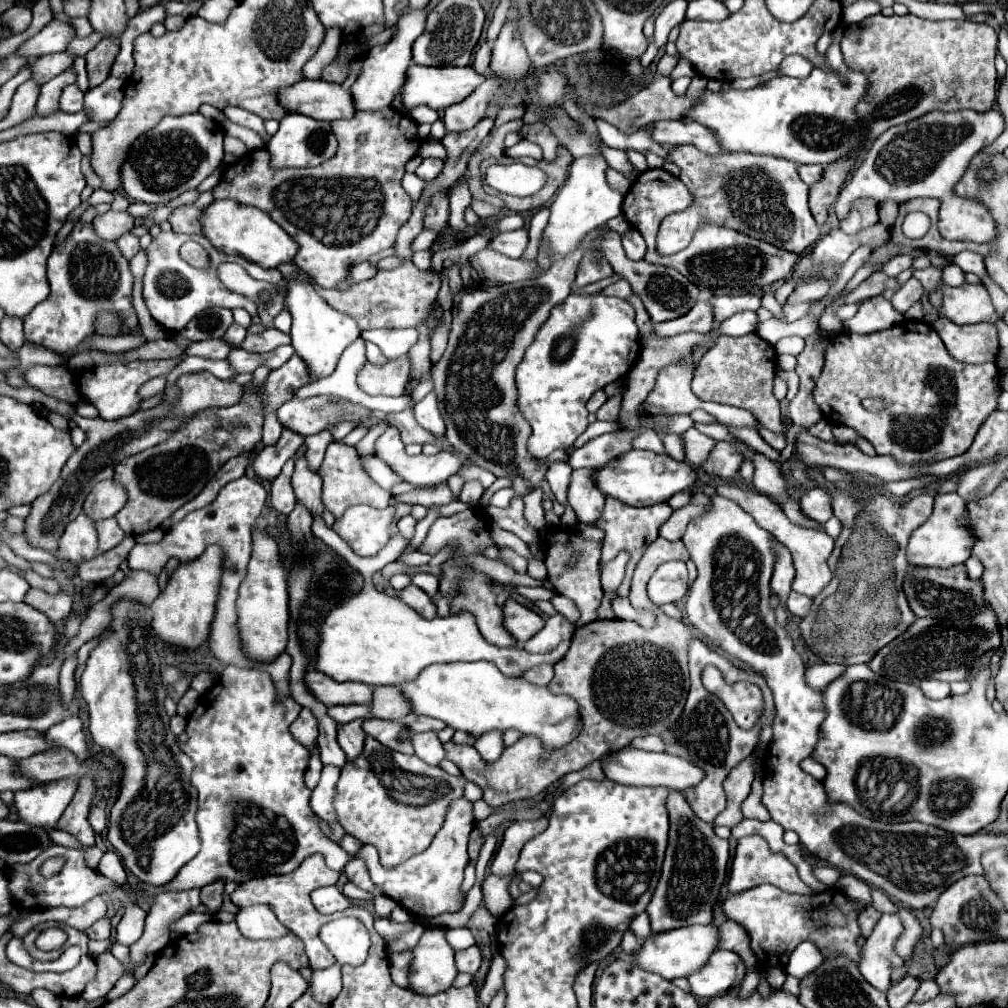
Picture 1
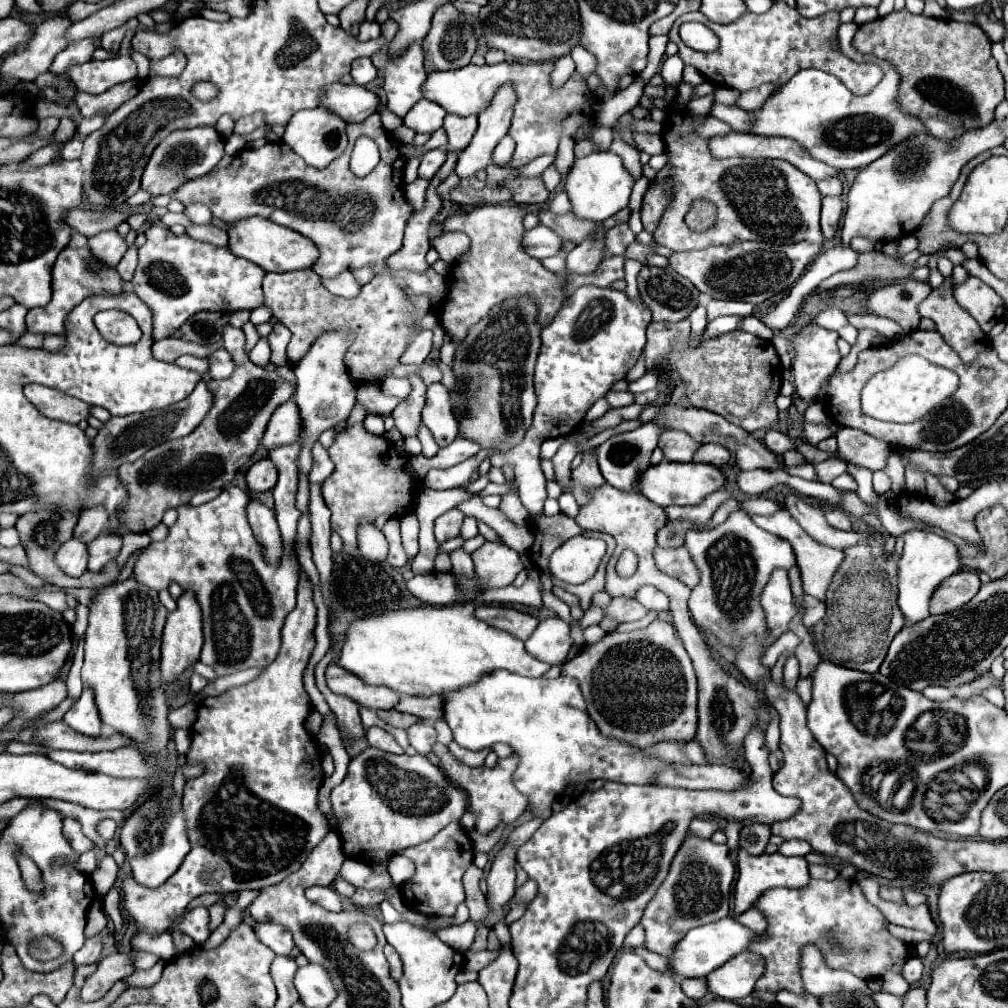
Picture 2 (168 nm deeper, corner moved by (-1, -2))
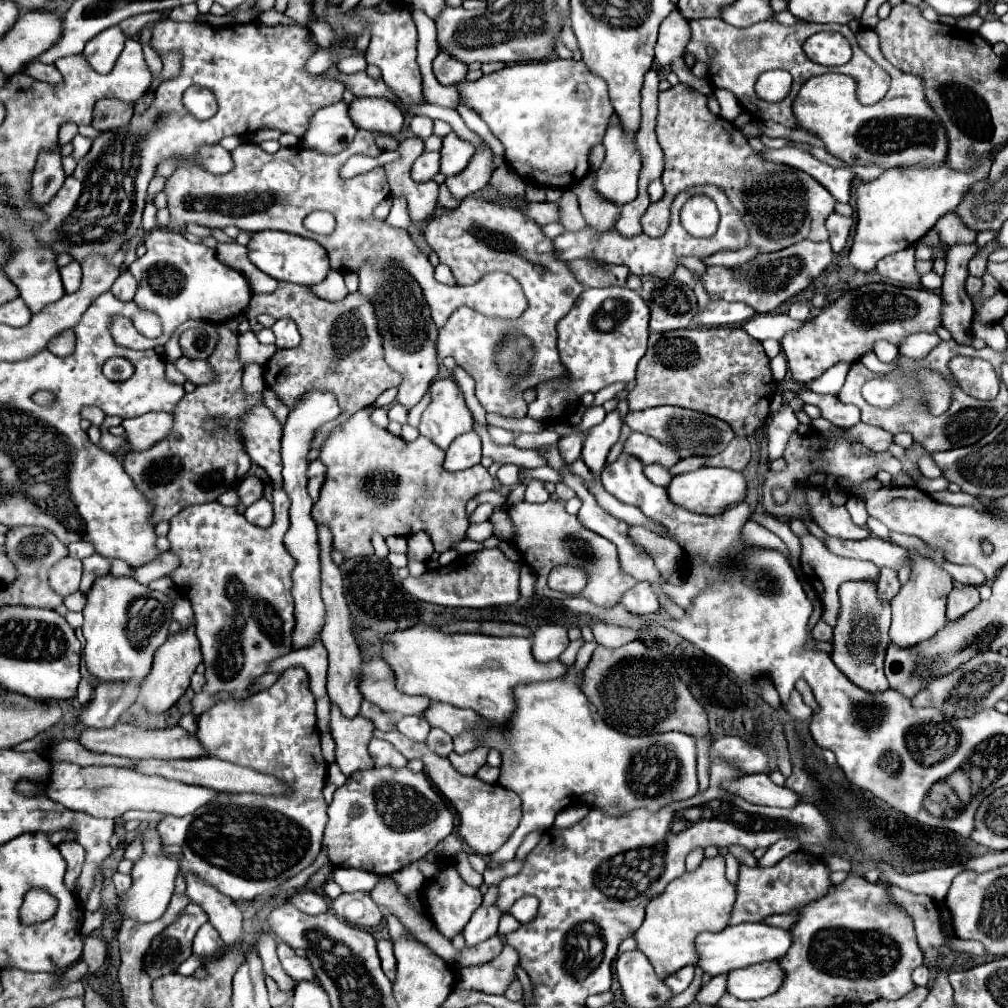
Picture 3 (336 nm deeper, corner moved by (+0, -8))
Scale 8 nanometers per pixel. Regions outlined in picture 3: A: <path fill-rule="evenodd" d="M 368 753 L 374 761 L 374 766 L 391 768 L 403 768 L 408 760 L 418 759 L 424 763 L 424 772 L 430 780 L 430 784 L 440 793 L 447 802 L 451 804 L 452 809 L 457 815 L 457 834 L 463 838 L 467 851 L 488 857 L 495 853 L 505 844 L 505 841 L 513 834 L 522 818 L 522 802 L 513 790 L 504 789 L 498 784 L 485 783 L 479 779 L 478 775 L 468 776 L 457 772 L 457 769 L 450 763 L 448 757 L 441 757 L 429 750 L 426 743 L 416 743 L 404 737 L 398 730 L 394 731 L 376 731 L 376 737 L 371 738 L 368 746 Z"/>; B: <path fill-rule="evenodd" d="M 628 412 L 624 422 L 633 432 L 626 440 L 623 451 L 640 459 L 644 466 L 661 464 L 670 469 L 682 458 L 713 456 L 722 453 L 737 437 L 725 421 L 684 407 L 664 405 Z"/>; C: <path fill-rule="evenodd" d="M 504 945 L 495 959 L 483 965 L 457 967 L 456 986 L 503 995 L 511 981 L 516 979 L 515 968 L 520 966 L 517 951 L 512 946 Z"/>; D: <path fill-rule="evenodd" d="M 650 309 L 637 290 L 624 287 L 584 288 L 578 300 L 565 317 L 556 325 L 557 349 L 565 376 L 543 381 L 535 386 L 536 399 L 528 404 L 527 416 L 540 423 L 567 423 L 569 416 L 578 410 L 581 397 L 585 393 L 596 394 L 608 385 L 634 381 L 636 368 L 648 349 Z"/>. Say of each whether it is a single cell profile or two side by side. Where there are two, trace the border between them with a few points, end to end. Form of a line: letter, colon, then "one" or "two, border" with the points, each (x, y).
A: two, border (376, 736), (386, 739), (407, 760)
B: two, border (633, 432), (638, 431), (650, 435), (664, 444), (668, 444), (681, 458)
C: one
D: one

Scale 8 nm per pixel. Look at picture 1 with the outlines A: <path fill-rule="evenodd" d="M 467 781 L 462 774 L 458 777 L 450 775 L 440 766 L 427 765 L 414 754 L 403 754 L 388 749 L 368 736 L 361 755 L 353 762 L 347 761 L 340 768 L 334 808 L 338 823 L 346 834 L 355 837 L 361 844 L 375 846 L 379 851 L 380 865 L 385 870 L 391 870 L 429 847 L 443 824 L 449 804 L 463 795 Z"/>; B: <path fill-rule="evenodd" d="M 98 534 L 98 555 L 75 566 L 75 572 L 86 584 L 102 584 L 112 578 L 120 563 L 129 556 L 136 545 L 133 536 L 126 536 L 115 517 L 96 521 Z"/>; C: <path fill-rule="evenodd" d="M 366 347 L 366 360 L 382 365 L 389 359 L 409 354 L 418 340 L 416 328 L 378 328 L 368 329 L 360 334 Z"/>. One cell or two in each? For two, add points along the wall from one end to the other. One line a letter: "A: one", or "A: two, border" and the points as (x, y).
A: one
B: two, border (126, 536), (111, 548), (98, 553)
C: two, border (365, 342), (370, 341), (388, 359)

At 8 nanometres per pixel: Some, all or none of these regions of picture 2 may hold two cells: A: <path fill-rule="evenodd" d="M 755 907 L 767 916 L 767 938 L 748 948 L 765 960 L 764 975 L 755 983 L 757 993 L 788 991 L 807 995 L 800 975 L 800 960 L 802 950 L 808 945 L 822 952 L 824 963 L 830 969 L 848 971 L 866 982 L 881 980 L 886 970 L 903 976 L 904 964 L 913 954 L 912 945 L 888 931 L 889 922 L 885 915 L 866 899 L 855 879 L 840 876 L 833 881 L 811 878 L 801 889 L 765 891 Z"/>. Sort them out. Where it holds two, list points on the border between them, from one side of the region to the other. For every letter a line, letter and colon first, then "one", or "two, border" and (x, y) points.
A: one

